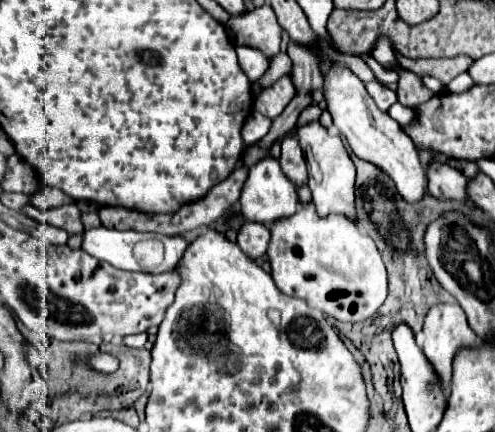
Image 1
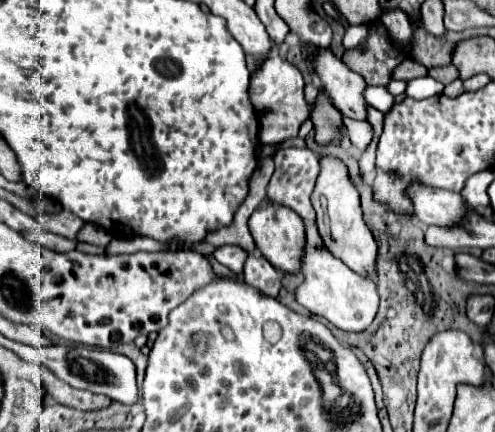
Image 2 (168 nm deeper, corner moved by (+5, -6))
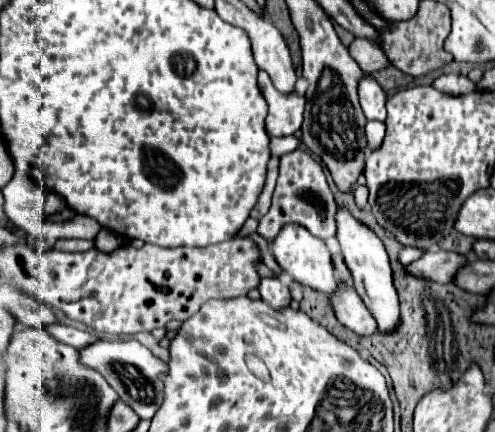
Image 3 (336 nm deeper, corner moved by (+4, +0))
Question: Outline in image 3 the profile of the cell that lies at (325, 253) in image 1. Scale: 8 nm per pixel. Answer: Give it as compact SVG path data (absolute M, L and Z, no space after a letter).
M339 282L339 286L331 294L327 294L327 304L331 306L337 320L345 328L349 328L361 336L367 336L377 328L373 314L369 312L369 308L365 308L365 304L357 296L355 288L347 282Z

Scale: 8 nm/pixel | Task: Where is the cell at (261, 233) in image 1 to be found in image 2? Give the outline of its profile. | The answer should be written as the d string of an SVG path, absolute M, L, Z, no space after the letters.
M252 252L248 256L244 266L244 280L248 282L248 286L256 288L262 296L268 298L276 298L282 288L280 276L274 270L274 266L268 260L264 260L264 256L260 256L258 252Z

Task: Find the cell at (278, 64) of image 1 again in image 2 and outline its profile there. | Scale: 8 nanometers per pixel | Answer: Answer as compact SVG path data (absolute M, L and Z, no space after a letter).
M278 55L272 56L262 68L252 72L250 100L260 120L260 142L280 144L288 138L298 136L298 128L308 120L308 104L304 97L305 83L301 72L292 64L284 62Z

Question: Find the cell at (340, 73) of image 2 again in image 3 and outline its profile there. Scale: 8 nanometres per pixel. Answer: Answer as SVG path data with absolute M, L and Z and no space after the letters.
M365 74L361 78L361 84L357 86L357 94L359 94L359 104L361 110L365 114L367 120L385 120L387 112L385 112L385 92L381 90L381 86L375 82L373 76Z

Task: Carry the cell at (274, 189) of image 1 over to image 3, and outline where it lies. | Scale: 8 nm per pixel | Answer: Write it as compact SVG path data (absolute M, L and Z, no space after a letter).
M287 224L285 228L281 228L281 232L277 232L271 242L271 250L281 270L287 272L295 282L327 294L337 288L337 278L333 274L331 254L327 246L323 244L323 240L317 240L311 232L307 232L307 228L301 228L301 224Z

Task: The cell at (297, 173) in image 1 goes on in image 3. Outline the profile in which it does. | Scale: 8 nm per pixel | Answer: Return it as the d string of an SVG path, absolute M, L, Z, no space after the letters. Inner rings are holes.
M297 148L285 156L281 156L279 178L277 178L277 186L273 192L273 202L271 202L269 212L259 220L257 232L263 238L273 240L283 224L293 222L293 224L305 226L313 236L325 240L329 236L335 236L335 218L333 218L335 208L337 208L337 204L329 190L323 166L313 158L311 152ZM309 194L315 194L315 200L305 200L305 196L309 196Z

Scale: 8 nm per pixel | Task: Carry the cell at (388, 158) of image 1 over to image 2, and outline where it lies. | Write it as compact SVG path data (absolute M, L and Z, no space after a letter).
M410 186L408 196L414 202L414 218L428 226L460 228L466 224L466 216L472 210L460 192Z

